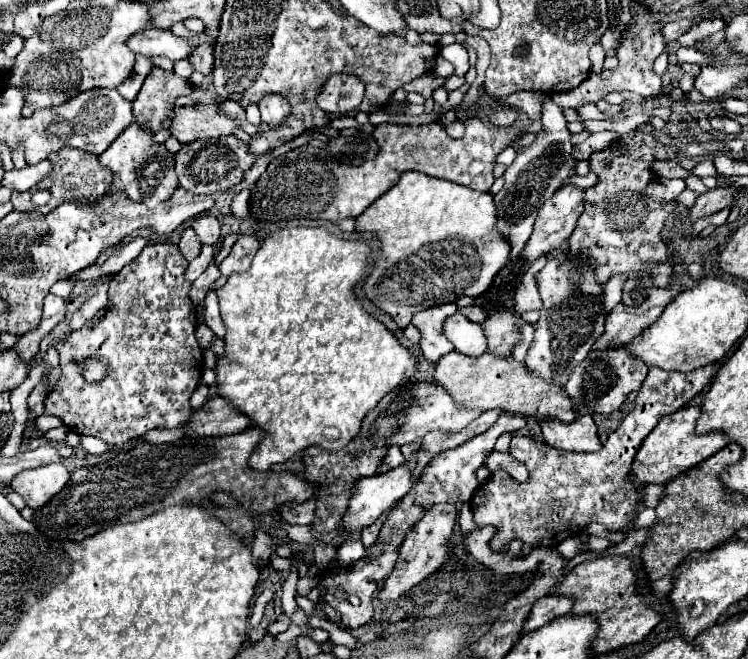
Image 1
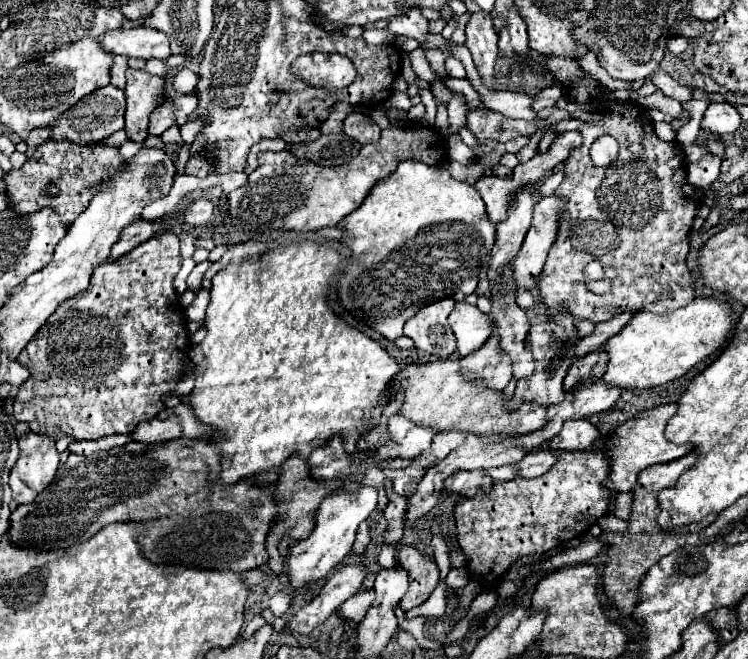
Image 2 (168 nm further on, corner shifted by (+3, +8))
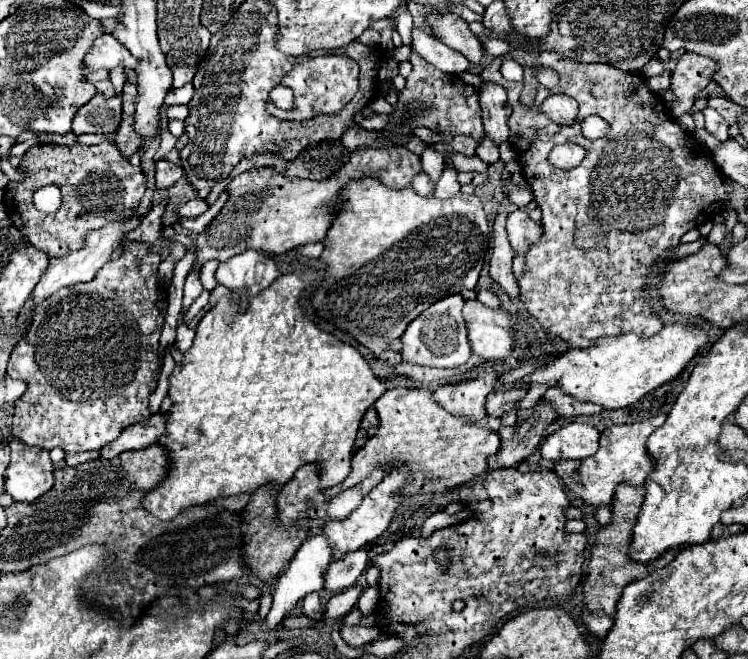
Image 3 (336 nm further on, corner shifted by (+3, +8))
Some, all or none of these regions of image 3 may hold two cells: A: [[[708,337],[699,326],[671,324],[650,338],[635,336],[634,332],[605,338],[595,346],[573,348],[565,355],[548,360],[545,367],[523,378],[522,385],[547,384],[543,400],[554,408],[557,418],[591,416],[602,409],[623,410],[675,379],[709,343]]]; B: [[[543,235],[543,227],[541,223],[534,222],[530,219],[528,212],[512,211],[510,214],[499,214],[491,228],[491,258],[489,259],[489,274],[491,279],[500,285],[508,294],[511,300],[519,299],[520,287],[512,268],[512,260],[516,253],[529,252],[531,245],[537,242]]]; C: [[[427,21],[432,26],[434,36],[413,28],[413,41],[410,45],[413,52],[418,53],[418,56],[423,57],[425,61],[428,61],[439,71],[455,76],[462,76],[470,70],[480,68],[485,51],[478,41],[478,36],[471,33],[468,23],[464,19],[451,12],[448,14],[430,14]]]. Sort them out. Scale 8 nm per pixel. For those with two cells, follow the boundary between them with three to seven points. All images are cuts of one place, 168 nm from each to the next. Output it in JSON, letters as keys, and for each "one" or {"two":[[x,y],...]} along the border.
{"A":{"two":[[548,386],[556,385],[566,395],[586,403],[594,403],[601,409]]},"B":{"two":[[507,215],[504,225],[506,236],[509,244],[516,252]]},"C":{"two":[[433,36],[436,36],[442,42],[460,52],[475,67]]}}

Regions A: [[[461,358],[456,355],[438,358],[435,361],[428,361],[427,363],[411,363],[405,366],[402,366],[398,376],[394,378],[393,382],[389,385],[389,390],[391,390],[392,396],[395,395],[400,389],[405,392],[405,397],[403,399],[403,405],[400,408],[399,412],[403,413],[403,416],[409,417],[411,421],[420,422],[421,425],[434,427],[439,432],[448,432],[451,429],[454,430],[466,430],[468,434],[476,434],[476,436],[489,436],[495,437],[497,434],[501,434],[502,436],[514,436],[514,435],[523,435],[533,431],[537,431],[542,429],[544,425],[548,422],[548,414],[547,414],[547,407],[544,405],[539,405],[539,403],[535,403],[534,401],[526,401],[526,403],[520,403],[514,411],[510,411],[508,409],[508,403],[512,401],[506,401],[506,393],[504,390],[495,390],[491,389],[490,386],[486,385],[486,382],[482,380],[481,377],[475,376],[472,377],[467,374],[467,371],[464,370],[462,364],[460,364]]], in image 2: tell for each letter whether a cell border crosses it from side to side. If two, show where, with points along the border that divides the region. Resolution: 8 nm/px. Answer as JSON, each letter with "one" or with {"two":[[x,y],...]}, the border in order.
{"A":"one"}

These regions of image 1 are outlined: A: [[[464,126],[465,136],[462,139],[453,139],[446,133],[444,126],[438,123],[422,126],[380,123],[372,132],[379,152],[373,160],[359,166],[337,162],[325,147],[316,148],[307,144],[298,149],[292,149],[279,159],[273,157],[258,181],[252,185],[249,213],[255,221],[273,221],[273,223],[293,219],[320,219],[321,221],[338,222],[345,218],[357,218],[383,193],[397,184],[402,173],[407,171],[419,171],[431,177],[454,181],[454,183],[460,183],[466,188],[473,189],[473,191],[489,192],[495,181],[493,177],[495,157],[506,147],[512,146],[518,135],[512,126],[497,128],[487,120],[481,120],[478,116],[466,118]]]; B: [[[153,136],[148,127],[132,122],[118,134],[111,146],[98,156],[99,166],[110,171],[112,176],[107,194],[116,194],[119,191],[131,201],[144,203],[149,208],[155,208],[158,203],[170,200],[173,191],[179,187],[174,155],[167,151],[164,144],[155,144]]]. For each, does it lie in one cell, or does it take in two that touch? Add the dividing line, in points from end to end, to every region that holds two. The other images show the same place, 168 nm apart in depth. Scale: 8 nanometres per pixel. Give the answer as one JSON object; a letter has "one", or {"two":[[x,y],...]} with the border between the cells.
{"A":"one","B":"one"}

